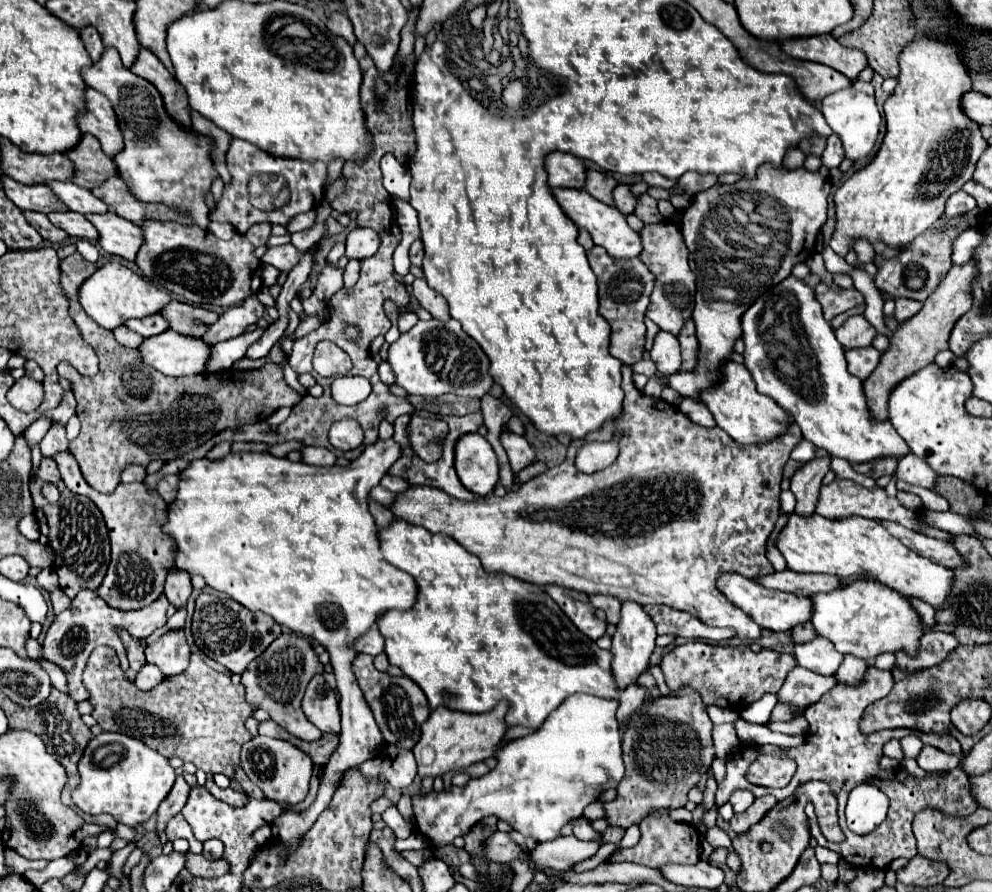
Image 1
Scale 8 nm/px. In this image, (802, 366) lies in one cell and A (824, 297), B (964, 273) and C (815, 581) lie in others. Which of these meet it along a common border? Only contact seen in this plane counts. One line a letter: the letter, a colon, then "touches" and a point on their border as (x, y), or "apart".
A: touches (821, 307)
B: touches (868, 406)
C: apart

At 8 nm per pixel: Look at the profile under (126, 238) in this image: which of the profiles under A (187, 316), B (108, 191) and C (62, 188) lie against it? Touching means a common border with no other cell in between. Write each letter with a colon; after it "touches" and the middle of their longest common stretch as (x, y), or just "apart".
A: apart
B: touches (123, 217)
C: touches (97, 212)

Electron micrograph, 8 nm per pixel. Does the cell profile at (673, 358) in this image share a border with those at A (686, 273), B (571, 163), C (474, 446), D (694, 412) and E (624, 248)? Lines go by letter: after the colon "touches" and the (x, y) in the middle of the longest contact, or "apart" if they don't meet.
A: touches (669, 332)
B: apart
C: apart
D: apart
E: apart

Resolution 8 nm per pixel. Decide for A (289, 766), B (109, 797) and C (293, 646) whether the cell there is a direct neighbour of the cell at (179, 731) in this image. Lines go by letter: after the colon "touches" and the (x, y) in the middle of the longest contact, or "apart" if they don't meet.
A: touches (240, 750)
B: touches (140, 741)
C: touches (245, 697)

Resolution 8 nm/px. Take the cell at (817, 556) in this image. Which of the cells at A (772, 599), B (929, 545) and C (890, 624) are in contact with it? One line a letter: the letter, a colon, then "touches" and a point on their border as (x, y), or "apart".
A: apart
B: touches (910, 548)
C: touches (891, 588)

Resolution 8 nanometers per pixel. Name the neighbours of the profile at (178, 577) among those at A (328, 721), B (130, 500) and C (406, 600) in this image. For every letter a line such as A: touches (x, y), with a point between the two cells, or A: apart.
A: apart
B: touches (165, 576)
C: touches (184, 569)

